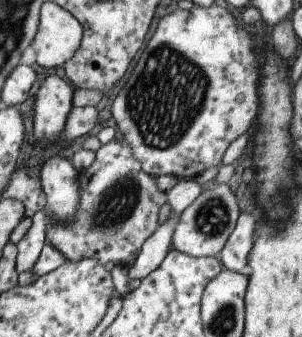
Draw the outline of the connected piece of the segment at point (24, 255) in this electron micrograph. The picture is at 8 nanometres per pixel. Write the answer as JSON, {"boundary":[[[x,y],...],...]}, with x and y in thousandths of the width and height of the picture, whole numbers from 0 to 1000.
{"boundary":[[[146,620],[103,644],[103,674],[53,733],[53,804],[70,813],[99,804],[123,777],[142,733],[156,724],[159,641]]]}

